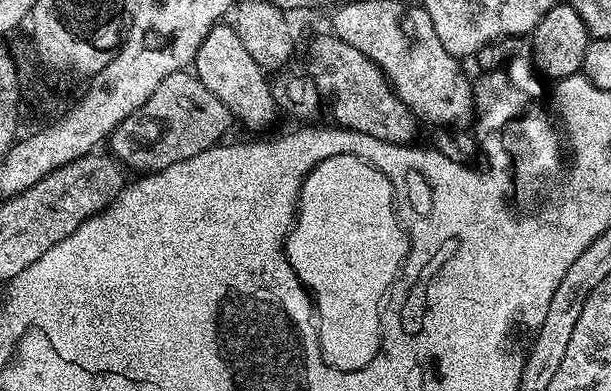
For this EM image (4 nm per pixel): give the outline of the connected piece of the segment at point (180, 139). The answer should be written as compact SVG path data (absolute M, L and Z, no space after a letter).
M177 72L166 76L158 84L158 88L148 97L146 104L138 108L140 114L160 114L162 120L162 138L158 142L146 142L146 144L134 144L132 140L120 140L110 138L110 148L118 148L119 156L122 156L122 164L129 171L140 170L141 175L147 176L164 170L170 164L186 160L190 156L198 156L198 152L208 150L211 146L217 145L220 138L231 126L234 126L234 119L226 104L210 92L192 72Z

